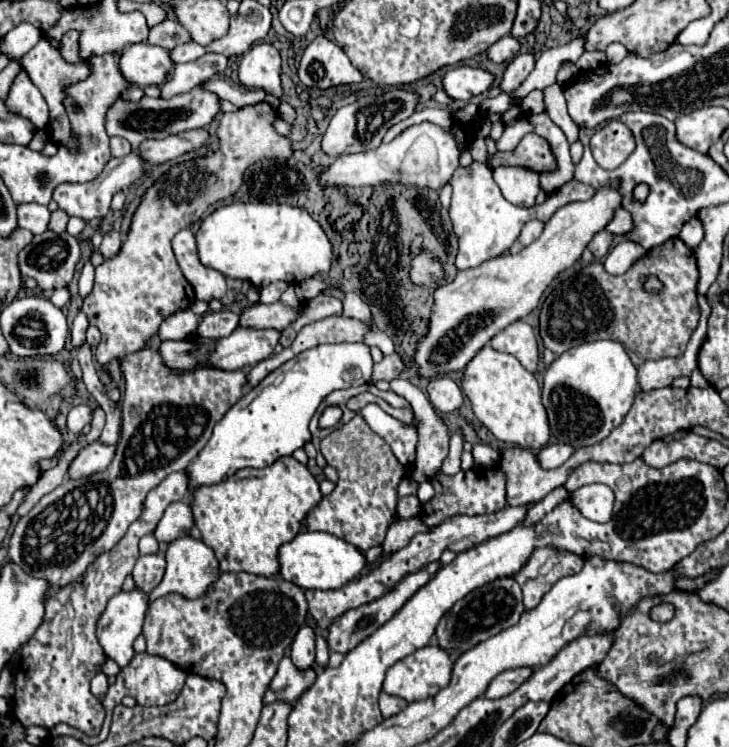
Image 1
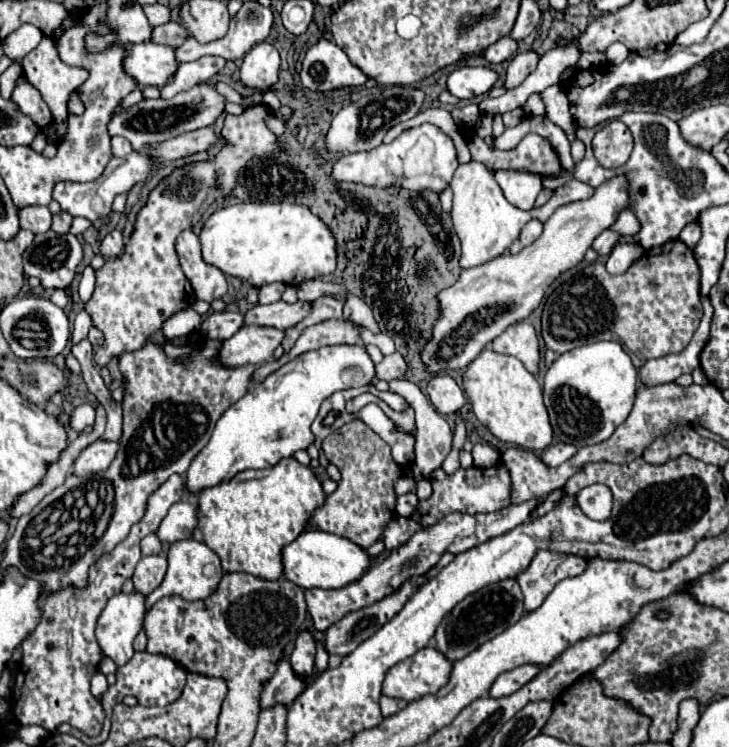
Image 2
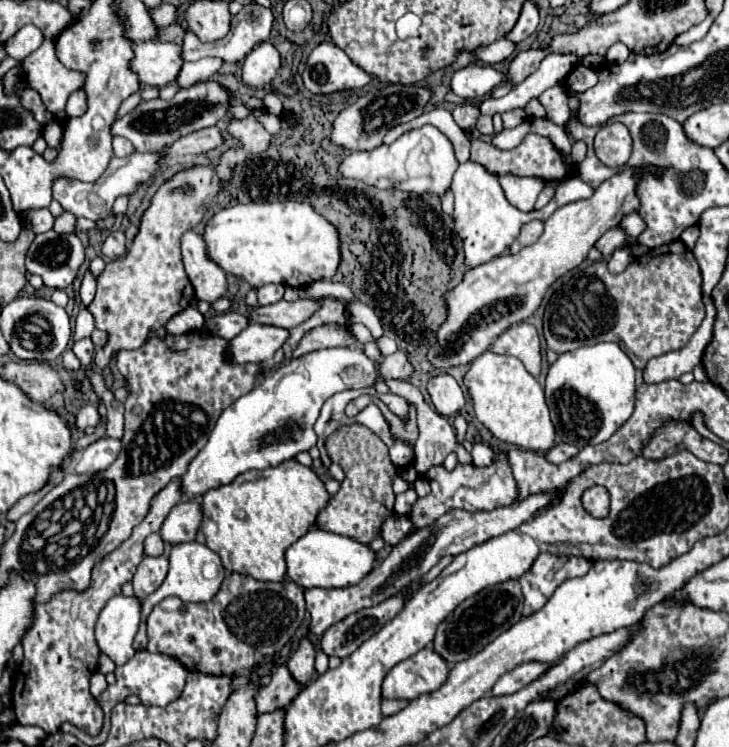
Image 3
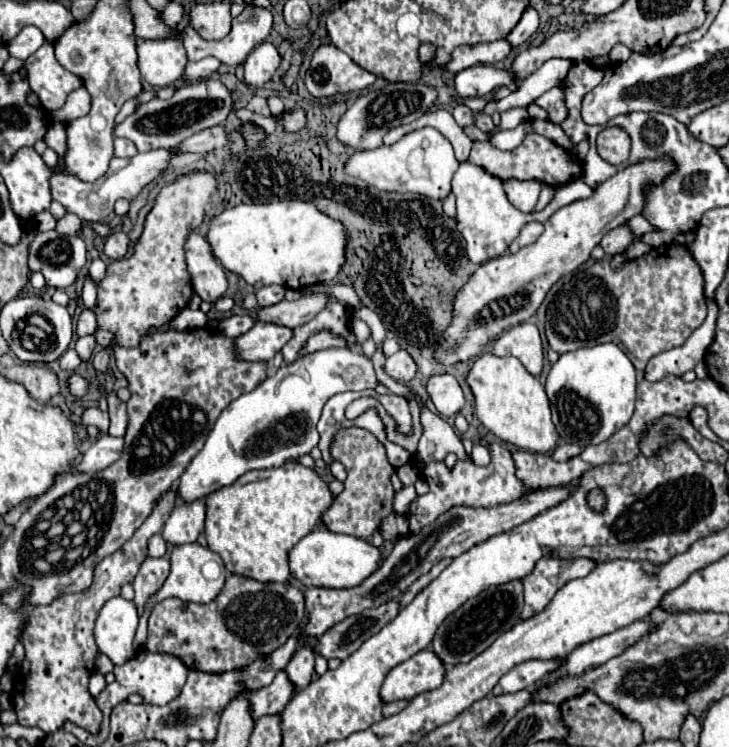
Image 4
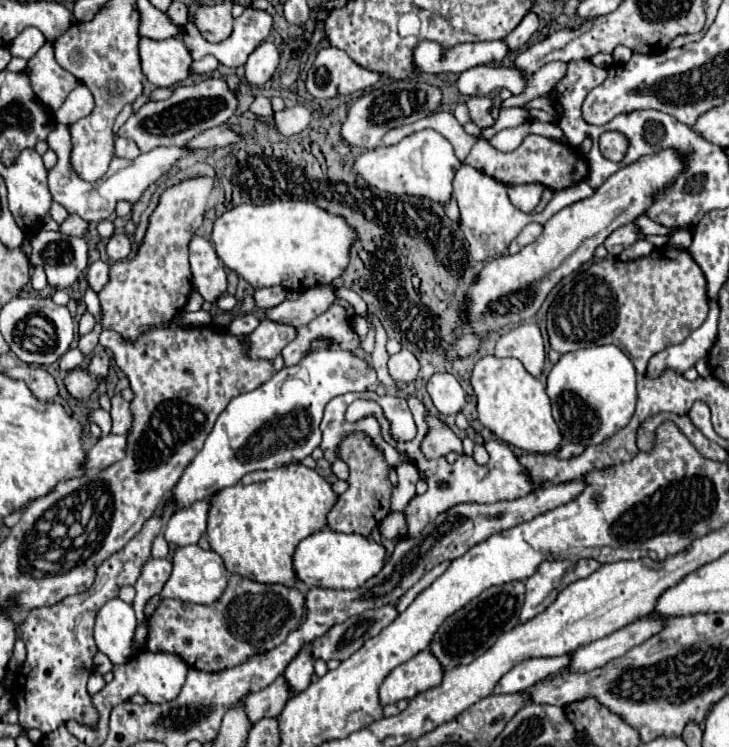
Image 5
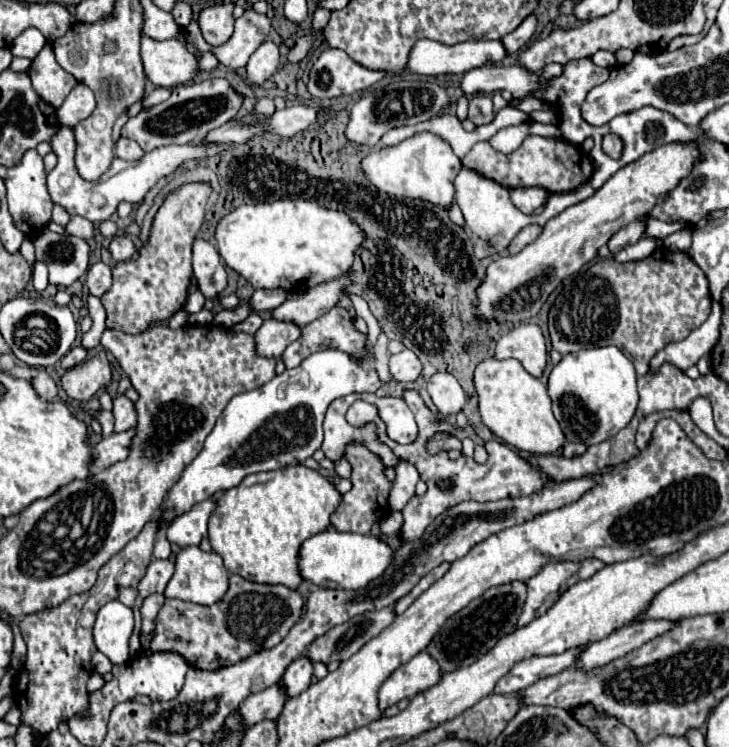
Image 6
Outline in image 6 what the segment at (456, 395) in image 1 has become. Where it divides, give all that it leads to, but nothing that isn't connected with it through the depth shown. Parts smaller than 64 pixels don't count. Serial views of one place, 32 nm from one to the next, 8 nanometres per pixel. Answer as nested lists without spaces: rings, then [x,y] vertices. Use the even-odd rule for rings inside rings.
[[[434,374],[428,380],[428,394],[440,414],[456,414],[466,402],[466,392],[452,374]]]

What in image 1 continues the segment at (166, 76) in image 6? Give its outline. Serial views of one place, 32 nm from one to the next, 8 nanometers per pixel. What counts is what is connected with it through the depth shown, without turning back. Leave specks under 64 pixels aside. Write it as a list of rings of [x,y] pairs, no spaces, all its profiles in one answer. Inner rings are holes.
[[[132,44],[124,48],[118,60],[120,74],[140,88],[148,84],[162,84],[168,72],[174,68],[168,50],[150,44]]]

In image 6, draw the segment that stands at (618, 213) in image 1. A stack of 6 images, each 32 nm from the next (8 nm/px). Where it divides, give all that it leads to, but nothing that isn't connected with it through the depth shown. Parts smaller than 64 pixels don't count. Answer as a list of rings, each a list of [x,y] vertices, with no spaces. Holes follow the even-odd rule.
[[[644,216],[642,220],[644,220],[644,226],[646,226],[646,234],[648,234],[648,236],[656,236],[656,238],[666,238],[666,236],[670,236],[670,234],[686,228],[684,222],[668,222],[668,224],[666,224],[666,222],[654,220],[654,218],[650,218],[650,216]]]

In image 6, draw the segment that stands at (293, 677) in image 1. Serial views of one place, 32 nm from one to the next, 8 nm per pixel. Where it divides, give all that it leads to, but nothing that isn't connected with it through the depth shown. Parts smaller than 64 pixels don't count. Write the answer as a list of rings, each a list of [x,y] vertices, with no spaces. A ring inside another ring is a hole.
[[[282,682],[256,692],[252,696],[248,696],[242,704],[240,704],[240,714],[244,716],[246,728],[254,726],[262,720],[276,720],[282,712],[284,702],[288,700],[288,696],[284,696],[284,688],[280,688]]]

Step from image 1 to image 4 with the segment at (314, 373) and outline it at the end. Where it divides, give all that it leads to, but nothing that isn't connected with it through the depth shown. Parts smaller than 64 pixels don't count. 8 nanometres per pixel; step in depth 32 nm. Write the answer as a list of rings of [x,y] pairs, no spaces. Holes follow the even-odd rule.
[[[326,348],[280,366],[252,392],[236,398],[220,414],[204,448],[194,456],[180,478],[180,498],[192,502],[234,484],[236,478],[248,470],[274,468],[288,460],[298,460],[320,440],[316,422],[328,398],[338,392],[376,388],[376,384],[372,360],[354,348]]]

